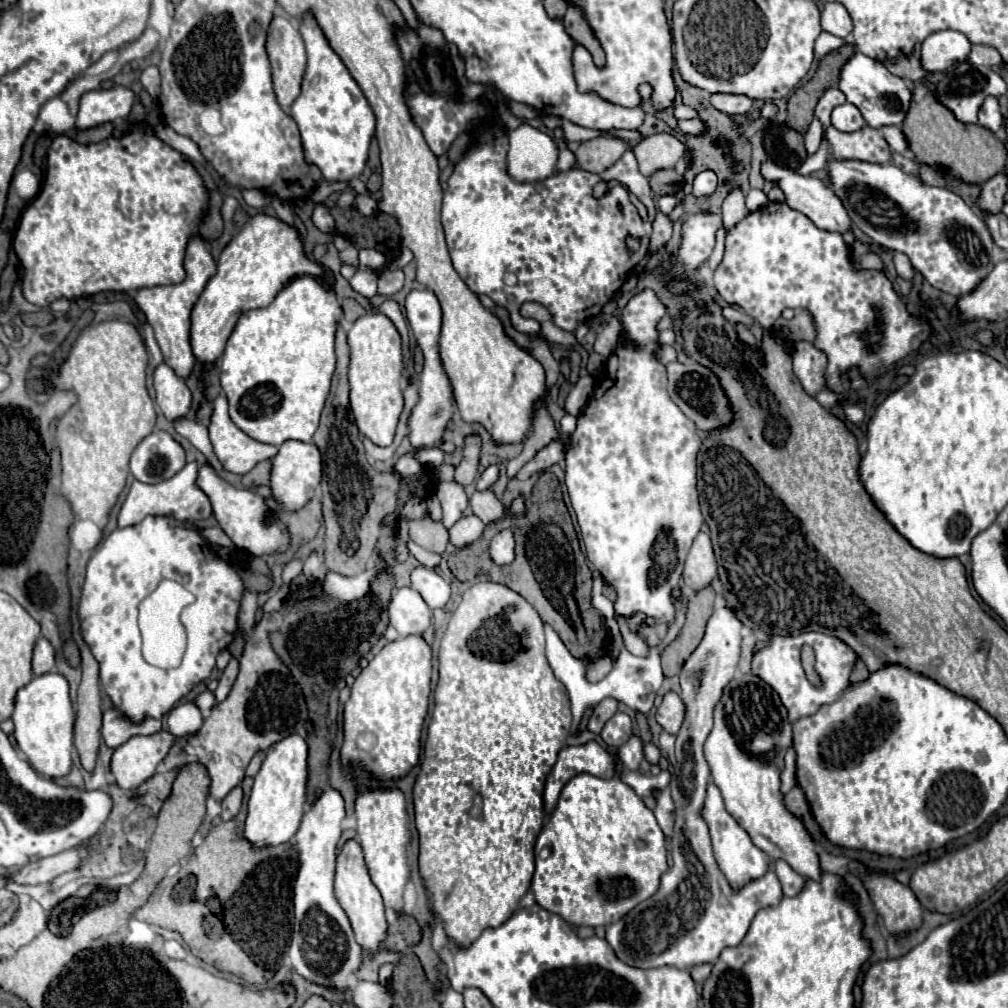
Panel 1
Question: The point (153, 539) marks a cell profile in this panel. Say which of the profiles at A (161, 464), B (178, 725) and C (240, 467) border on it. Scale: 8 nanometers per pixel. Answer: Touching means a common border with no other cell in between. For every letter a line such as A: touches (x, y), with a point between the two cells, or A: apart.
A: apart
B: touches (175, 706)
C: apart

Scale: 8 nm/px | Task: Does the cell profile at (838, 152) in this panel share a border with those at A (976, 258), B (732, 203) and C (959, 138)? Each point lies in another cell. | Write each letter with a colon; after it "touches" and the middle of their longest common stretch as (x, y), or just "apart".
A: touches (852, 159)
B: apart
C: apart

